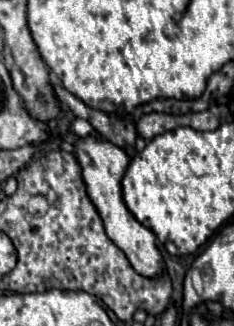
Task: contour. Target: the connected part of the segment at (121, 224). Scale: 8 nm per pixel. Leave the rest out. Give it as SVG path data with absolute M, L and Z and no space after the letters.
M84 137L76 145L76 157L82 167L82 179L86 183L86 191L90 201L96 205L100 219L104 223L106 235L112 239L112 243L124 251L130 265L136 273L142 277L160 277L166 269L164 259L156 247L156 235L146 229L142 223L136 221L136 217L126 209L124 197L122 197L122 173L126 173L126 165L130 163L128 155L112 145L106 139L100 137Z

